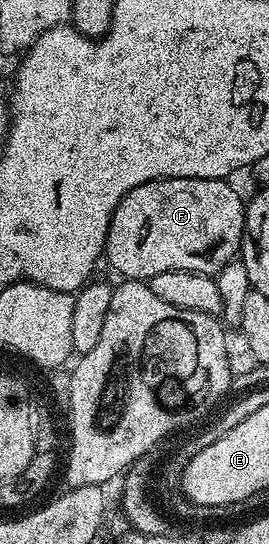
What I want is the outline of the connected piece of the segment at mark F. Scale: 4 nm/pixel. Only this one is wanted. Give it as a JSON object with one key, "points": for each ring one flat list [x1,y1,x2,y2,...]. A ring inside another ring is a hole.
{"points":[[157,178,154,182,145,182,128,192,124,200,115,208,114,215,108,228,106,237,106,248,104,251,105,261,110,261,110,266,116,273,122,274,126,280,149,280,160,272,172,272,173,270,191,270,194,274,208,274,217,276,224,268,224,264,235,261,239,257,242,249,242,238,245,232,245,214,247,203,241,196,230,187,229,181,221,178]]}

